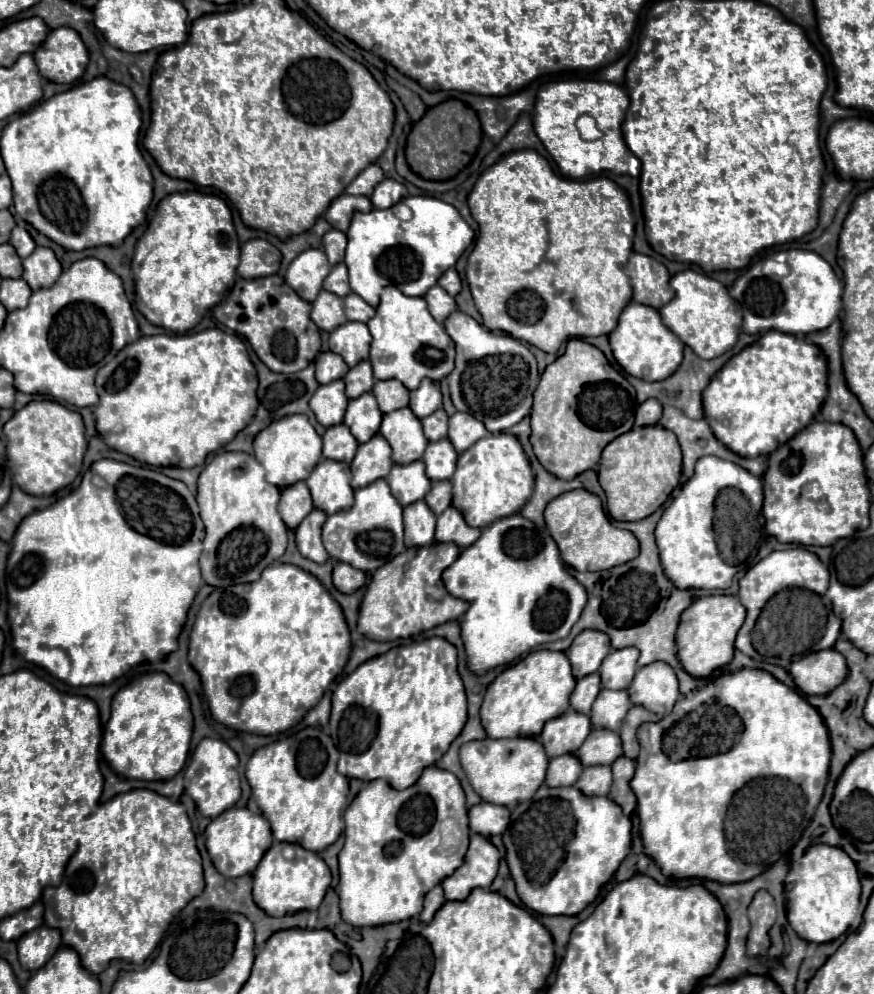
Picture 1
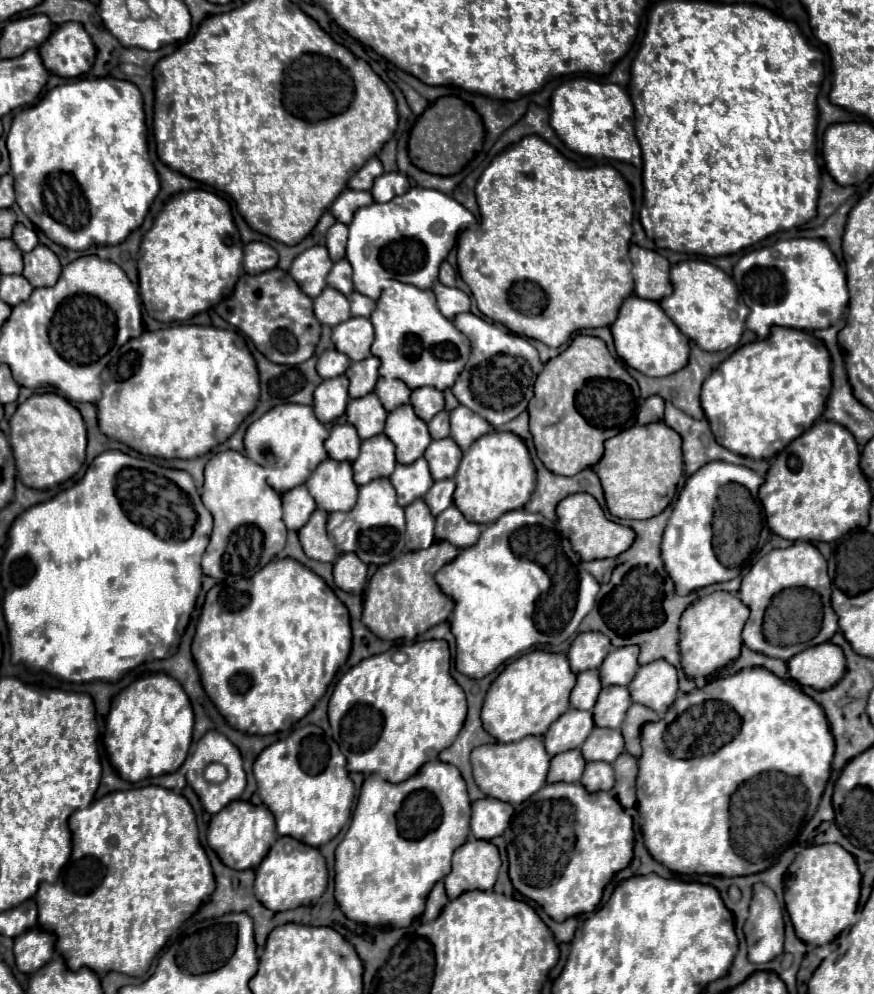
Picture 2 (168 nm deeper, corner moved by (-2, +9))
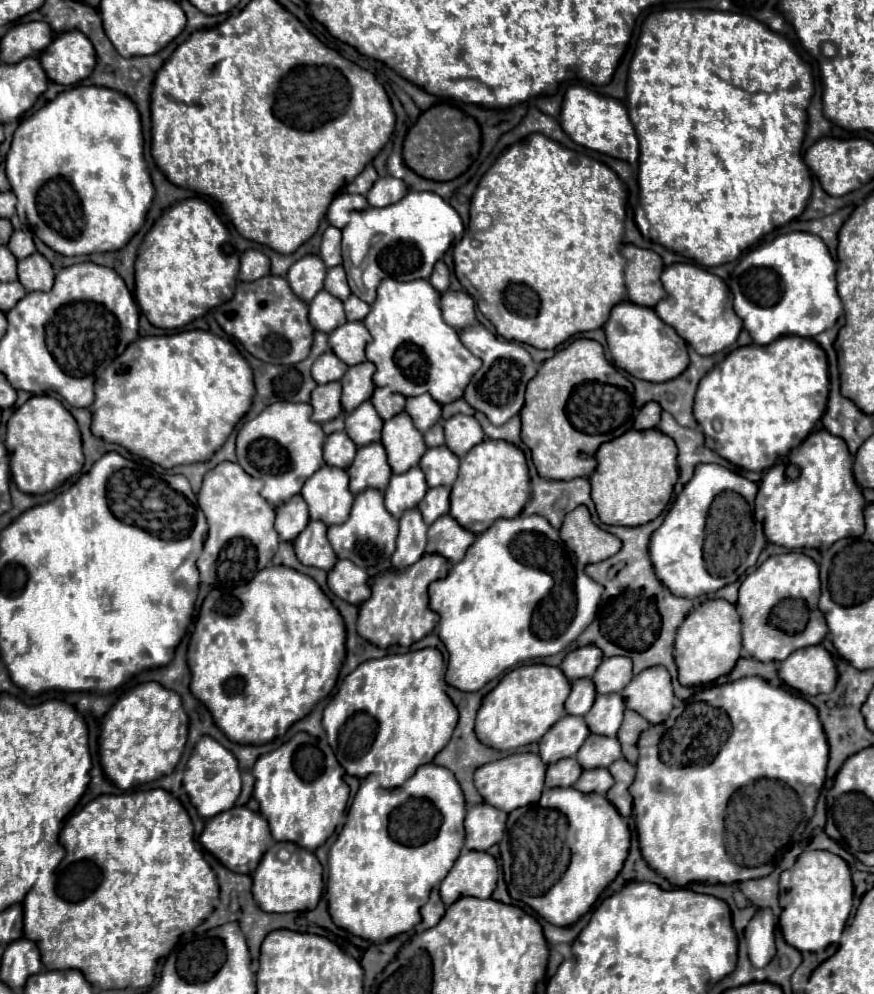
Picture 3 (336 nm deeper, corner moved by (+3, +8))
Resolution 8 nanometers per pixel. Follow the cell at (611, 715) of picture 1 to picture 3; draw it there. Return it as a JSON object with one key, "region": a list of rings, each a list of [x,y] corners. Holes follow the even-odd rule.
{"region":[[[599,694],[595,706],[585,714],[585,722],[593,734],[615,736],[623,720],[625,702],[621,694]]]}

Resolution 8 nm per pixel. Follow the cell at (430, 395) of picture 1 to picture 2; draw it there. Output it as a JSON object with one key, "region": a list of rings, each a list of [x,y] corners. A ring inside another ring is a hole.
{"region":[[[420,387],[412,391],[410,404],[416,409],[416,415],[428,423],[436,413],[440,413],[440,409],[444,409],[444,395],[432,387]]]}

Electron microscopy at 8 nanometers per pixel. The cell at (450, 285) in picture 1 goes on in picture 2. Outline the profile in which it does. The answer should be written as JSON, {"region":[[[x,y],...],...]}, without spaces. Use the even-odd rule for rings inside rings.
{"region":[[[444,261],[440,265],[440,283],[446,287],[454,287],[454,277],[456,277],[456,273],[454,273],[452,265],[448,261]]]}

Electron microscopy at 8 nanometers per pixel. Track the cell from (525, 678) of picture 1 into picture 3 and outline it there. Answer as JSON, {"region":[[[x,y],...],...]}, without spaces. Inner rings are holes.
{"region":[[[527,664],[505,674],[499,684],[483,698],[483,704],[477,712],[475,734],[477,738],[491,748],[497,750],[513,750],[531,742],[539,742],[539,738],[559,720],[565,710],[563,704],[567,700],[571,682],[565,678],[561,668],[547,664]]]}

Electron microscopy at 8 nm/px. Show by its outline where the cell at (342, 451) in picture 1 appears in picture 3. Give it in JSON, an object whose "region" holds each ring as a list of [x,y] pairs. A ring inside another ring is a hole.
{"region":[[[345,432],[329,434],[327,442],[323,446],[325,462],[329,466],[339,466],[339,468],[351,466],[355,452],[357,452],[357,446],[355,446],[355,442],[351,442],[351,438]]]}

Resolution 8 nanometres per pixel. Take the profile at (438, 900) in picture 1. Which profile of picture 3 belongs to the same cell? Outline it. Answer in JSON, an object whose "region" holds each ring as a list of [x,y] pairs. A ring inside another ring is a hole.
{"region":[[[433,888],[433,890],[431,890],[431,896],[429,896],[429,900],[427,900],[427,904],[421,908],[423,920],[421,920],[419,928],[421,928],[421,930],[427,930],[427,928],[435,926],[435,924],[443,918],[443,914],[445,914],[445,904],[443,904],[443,900],[441,900],[441,896],[439,896],[439,890]]]}

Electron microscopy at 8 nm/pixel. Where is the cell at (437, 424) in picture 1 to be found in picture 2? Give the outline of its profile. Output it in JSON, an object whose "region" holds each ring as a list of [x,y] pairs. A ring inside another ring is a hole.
{"region":[[[440,411],[440,413],[428,423],[428,429],[430,429],[432,439],[444,439],[444,437],[448,437],[448,435],[450,435],[448,413],[446,413],[446,411]]]}

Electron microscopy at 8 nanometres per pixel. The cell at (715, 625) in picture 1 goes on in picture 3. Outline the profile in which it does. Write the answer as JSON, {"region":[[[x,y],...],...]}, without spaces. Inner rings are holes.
{"region":[[[709,598],[695,608],[677,630],[675,636],[675,664],[679,668],[679,682],[683,686],[709,684],[723,674],[729,674],[741,652],[741,620],[733,604],[721,598]]]}

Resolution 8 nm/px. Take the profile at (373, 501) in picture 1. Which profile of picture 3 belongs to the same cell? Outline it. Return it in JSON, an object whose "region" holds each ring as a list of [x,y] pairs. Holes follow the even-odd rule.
{"region":[[[367,488],[361,494],[357,494],[347,522],[333,524],[327,530],[327,538],[337,558],[347,558],[363,568],[389,560],[397,548],[395,544],[397,534],[399,534],[399,520],[387,512],[387,508],[383,506],[383,494],[377,488]]]}

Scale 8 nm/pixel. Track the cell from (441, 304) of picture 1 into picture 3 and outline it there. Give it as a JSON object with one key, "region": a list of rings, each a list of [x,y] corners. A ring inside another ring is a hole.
{"region":[[[447,290],[441,294],[439,300],[443,320],[453,326],[455,330],[463,330],[471,324],[477,324],[475,320],[475,302],[467,292],[453,292]]]}

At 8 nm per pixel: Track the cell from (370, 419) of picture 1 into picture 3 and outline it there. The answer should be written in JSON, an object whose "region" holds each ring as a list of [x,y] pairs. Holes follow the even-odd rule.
{"region":[[[363,402],[345,418],[345,432],[357,446],[365,446],[367,442],[377,442],[381,438],[383,420],[371,406],[371,402]]]}

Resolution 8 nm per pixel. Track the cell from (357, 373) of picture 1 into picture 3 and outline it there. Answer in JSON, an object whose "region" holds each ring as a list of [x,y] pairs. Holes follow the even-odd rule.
{"region":[[[361,362],[361,364],[351,366],[347,370],[347,374],[341,378],[341,384],[343,384],[341,406],[347,414],[351,410],[355,410],[355,406],[359,406],[359,402],[365,402],[371,398],[371,394],[375,390],[375,384],[371,380],[373,372],[375,372],[375,364]]]}

